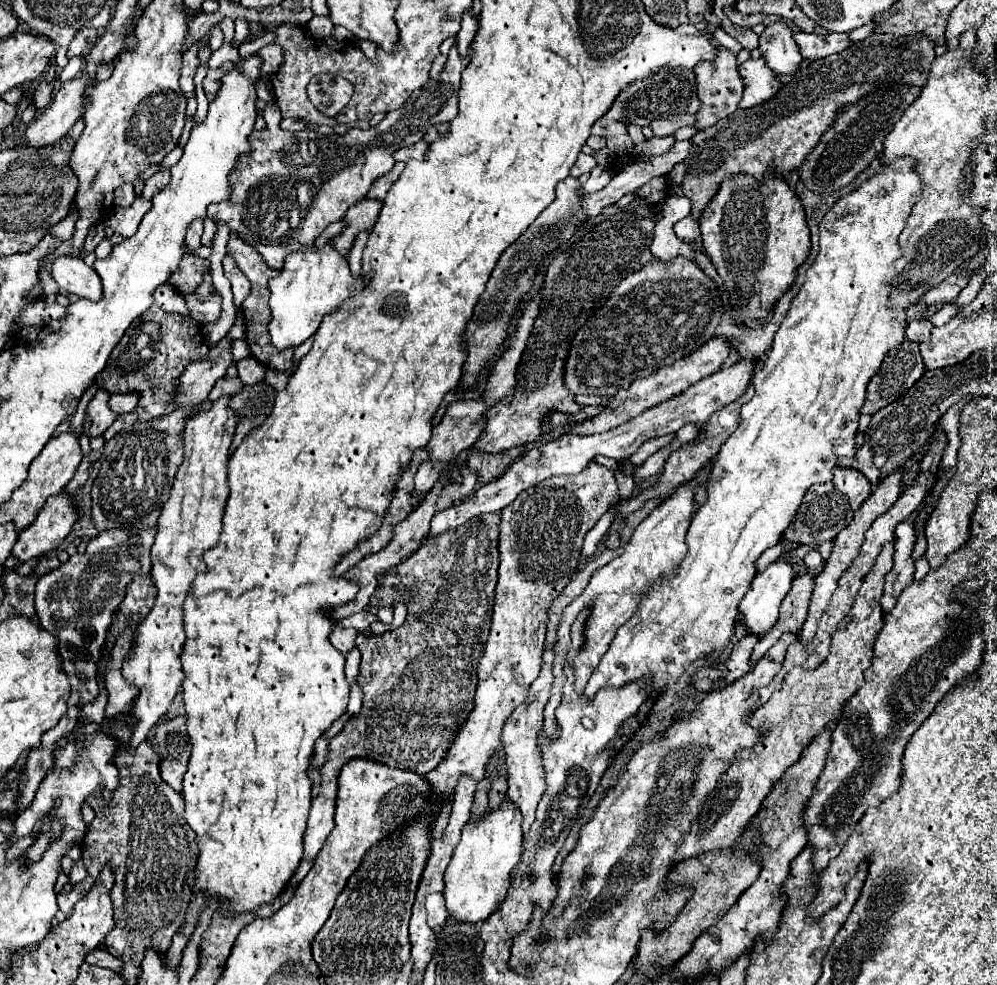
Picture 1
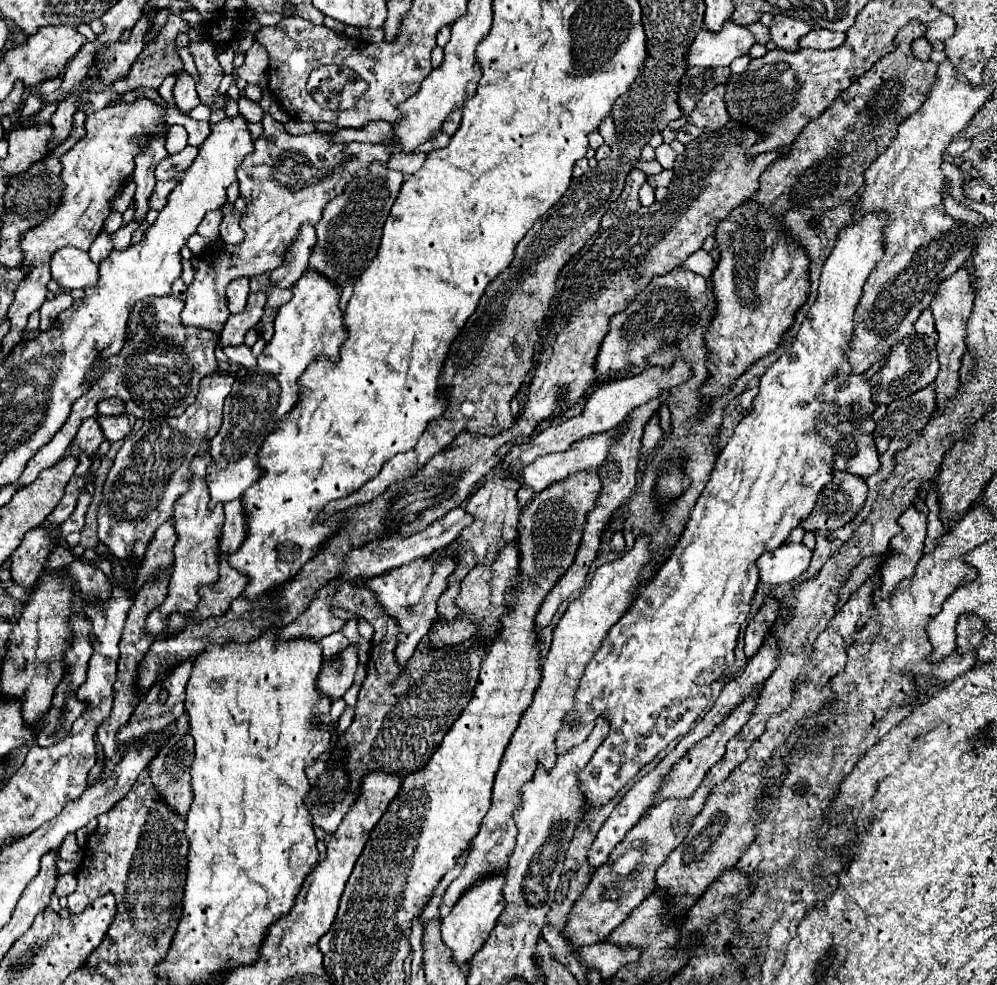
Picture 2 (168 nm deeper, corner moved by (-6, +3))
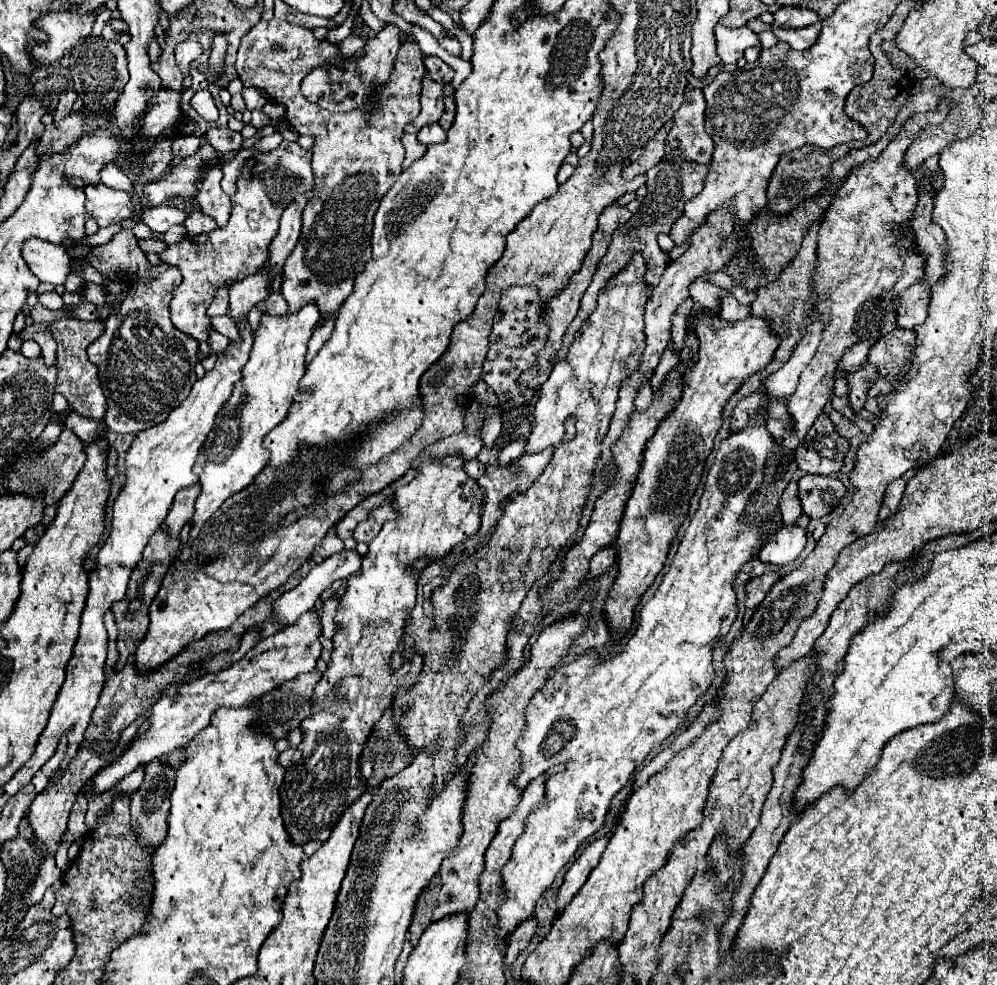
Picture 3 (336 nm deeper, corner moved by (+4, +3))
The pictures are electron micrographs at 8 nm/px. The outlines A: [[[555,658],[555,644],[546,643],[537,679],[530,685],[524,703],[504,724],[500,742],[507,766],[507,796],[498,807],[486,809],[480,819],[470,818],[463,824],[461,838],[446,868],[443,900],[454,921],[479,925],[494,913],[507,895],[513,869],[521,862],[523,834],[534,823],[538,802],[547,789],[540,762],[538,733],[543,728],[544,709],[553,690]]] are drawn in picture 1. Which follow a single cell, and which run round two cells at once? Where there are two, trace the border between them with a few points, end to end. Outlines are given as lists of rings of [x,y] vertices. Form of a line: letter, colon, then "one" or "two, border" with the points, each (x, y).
A: two, border (507, 796), (521, 813), (520, 828), (523, 833)

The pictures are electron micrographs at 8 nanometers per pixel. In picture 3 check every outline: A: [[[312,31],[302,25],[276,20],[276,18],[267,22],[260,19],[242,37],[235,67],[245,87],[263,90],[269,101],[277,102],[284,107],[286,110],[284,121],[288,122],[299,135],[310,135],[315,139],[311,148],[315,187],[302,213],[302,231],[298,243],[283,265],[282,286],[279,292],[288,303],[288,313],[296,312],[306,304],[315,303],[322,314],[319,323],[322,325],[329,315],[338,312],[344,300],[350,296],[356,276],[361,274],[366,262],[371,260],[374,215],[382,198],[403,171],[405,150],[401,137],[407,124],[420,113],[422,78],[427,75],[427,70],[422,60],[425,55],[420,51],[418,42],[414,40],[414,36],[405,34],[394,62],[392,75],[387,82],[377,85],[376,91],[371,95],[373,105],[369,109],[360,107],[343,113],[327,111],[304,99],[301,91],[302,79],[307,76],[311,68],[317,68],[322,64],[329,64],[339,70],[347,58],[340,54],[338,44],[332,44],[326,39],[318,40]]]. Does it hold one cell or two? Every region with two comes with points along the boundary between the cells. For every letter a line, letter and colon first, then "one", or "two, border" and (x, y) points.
A: one

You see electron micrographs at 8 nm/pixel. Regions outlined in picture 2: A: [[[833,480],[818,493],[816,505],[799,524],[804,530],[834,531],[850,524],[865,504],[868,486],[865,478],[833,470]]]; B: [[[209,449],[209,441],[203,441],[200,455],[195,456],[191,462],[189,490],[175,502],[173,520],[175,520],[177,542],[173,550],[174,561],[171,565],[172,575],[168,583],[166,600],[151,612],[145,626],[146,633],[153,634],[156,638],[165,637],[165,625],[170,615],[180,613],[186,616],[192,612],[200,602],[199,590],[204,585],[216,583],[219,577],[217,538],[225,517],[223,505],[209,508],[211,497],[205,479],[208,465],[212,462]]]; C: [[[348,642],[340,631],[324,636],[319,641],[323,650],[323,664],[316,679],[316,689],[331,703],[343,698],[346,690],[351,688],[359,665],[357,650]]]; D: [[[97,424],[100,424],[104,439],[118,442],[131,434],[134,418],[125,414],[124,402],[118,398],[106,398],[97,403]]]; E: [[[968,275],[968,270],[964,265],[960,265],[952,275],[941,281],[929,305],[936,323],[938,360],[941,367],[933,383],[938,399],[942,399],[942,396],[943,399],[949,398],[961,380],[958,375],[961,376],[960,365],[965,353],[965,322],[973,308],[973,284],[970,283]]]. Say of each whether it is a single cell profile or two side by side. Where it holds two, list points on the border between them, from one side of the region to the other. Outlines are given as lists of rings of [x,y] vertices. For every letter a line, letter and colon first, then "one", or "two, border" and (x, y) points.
A: one
B: one
C: two, border (348, 644), (334, 657), (328, 657), (323, 661)
D: two, border (124, 413), (110, 415), (97, 415)
E: one

